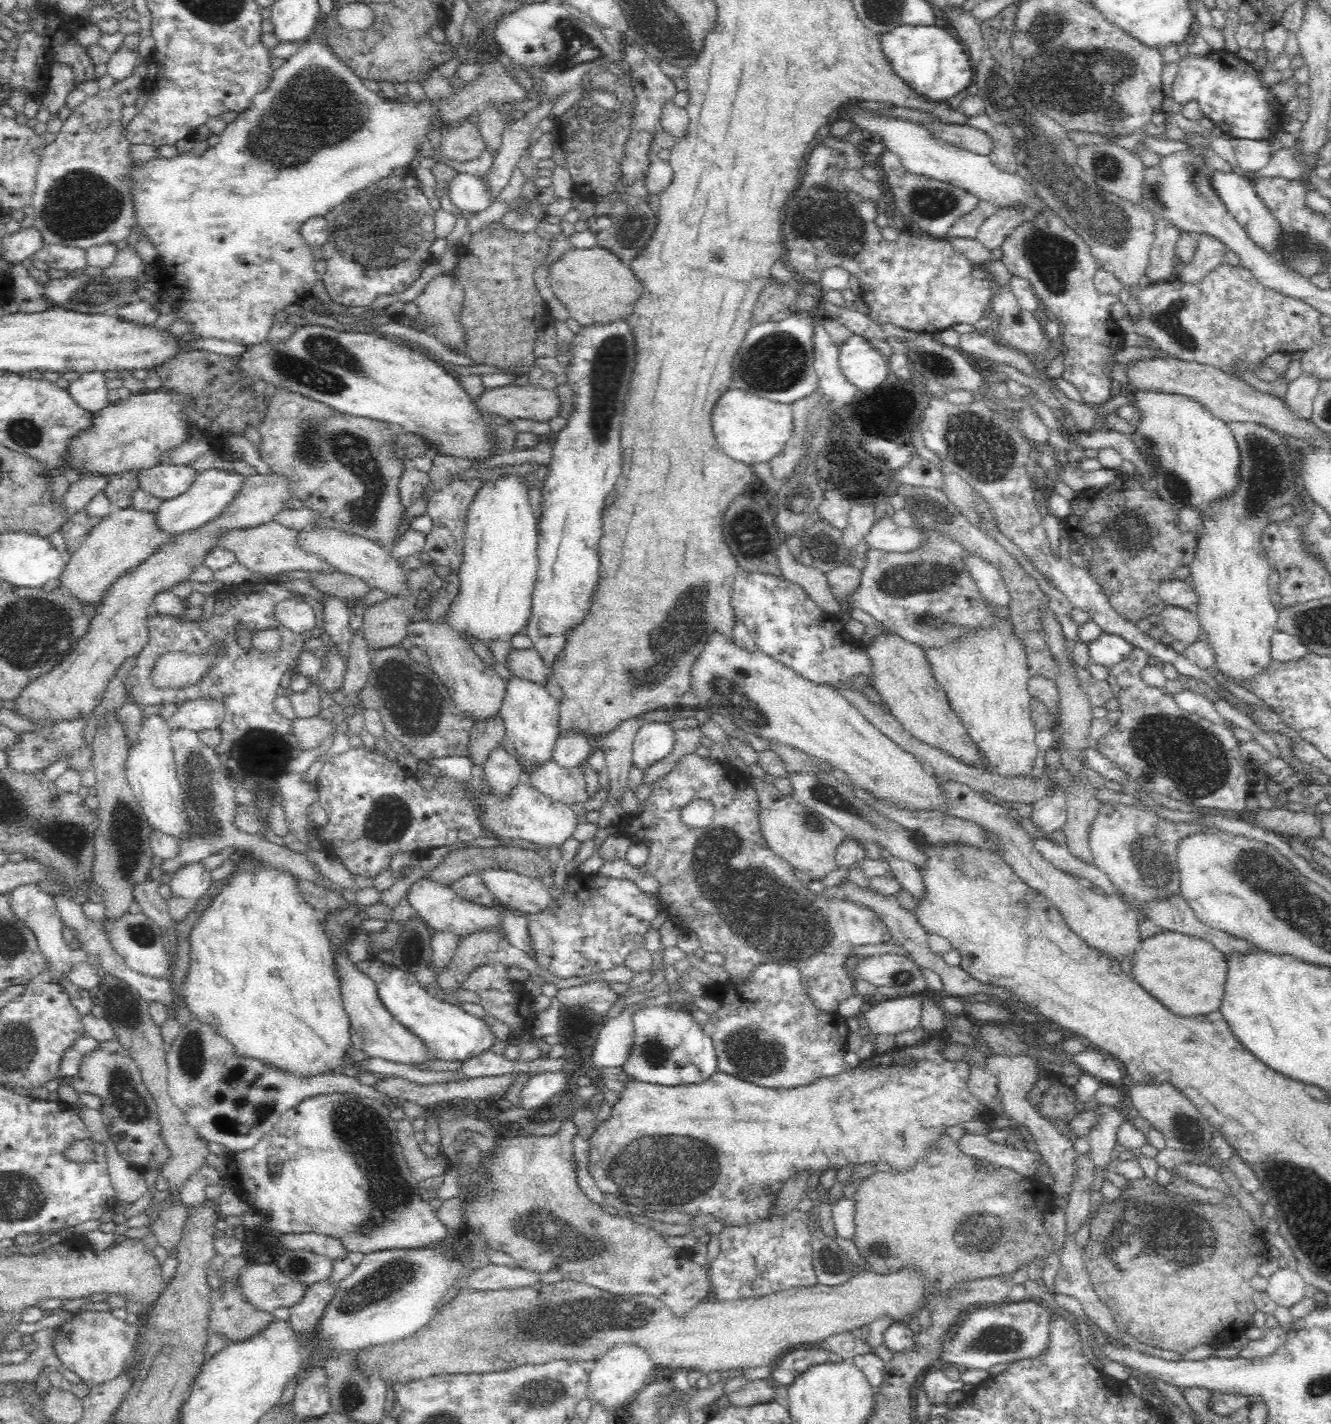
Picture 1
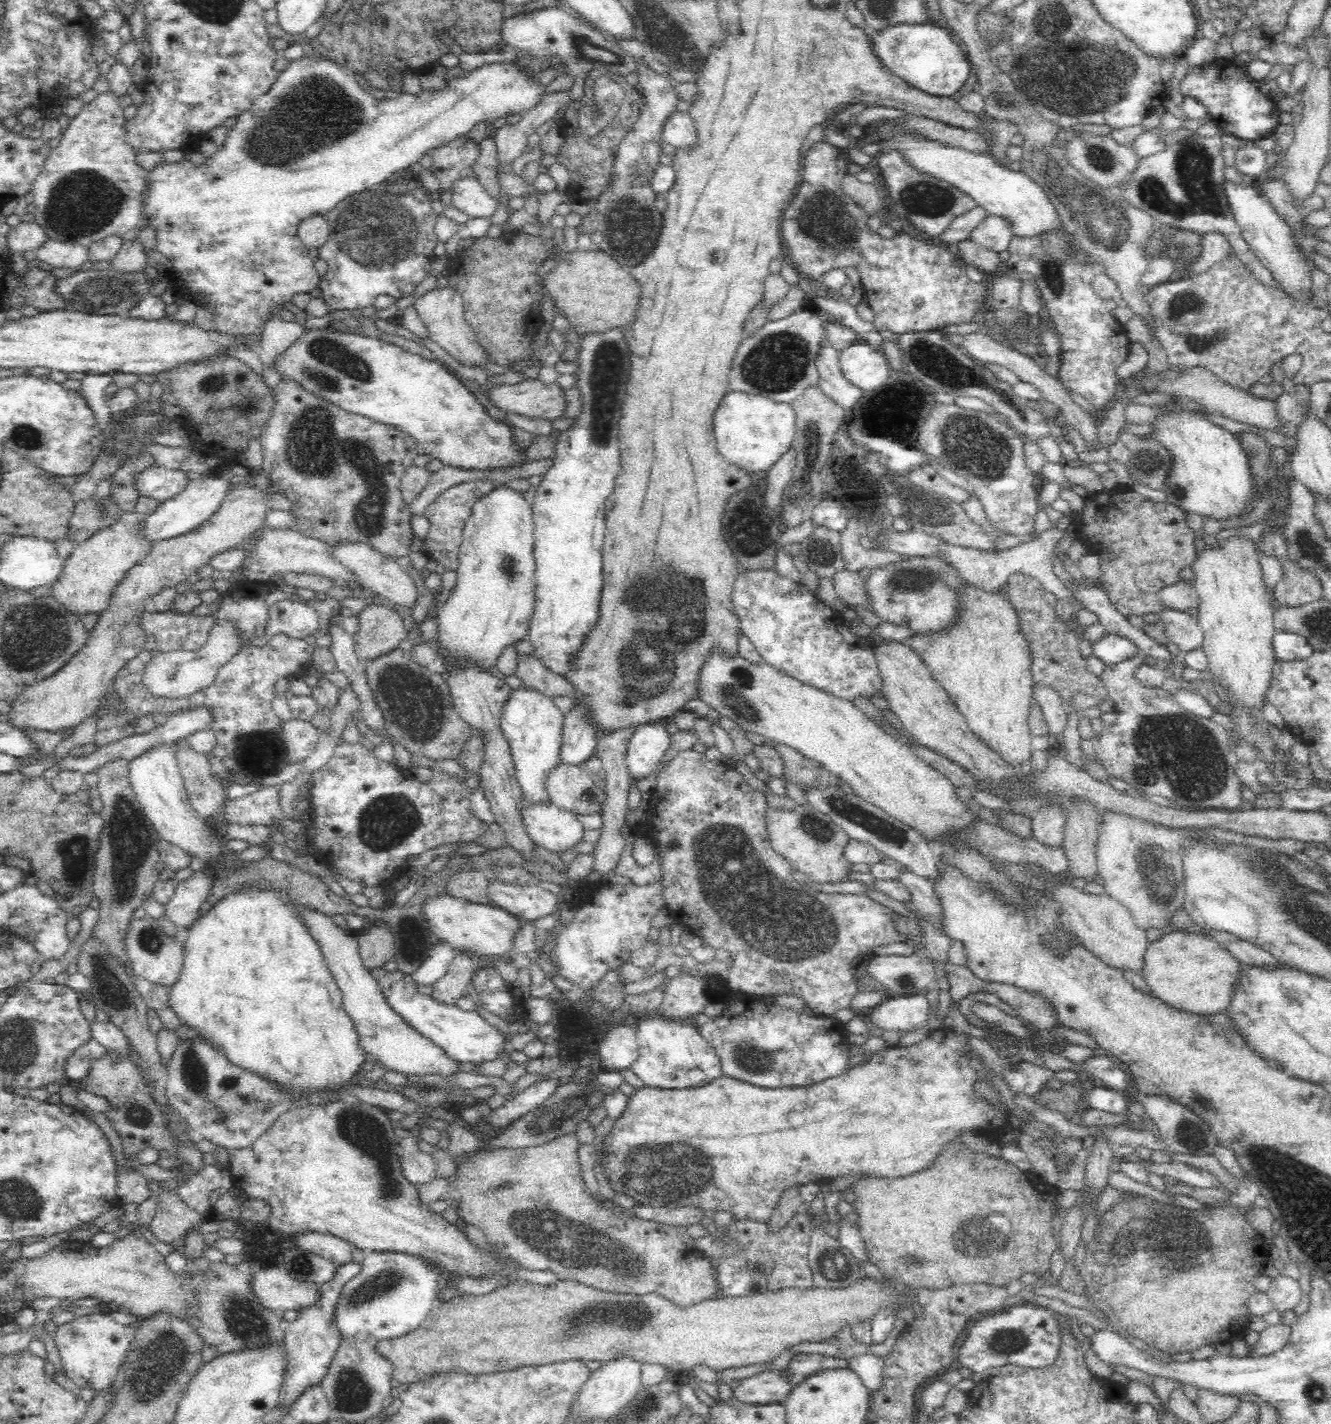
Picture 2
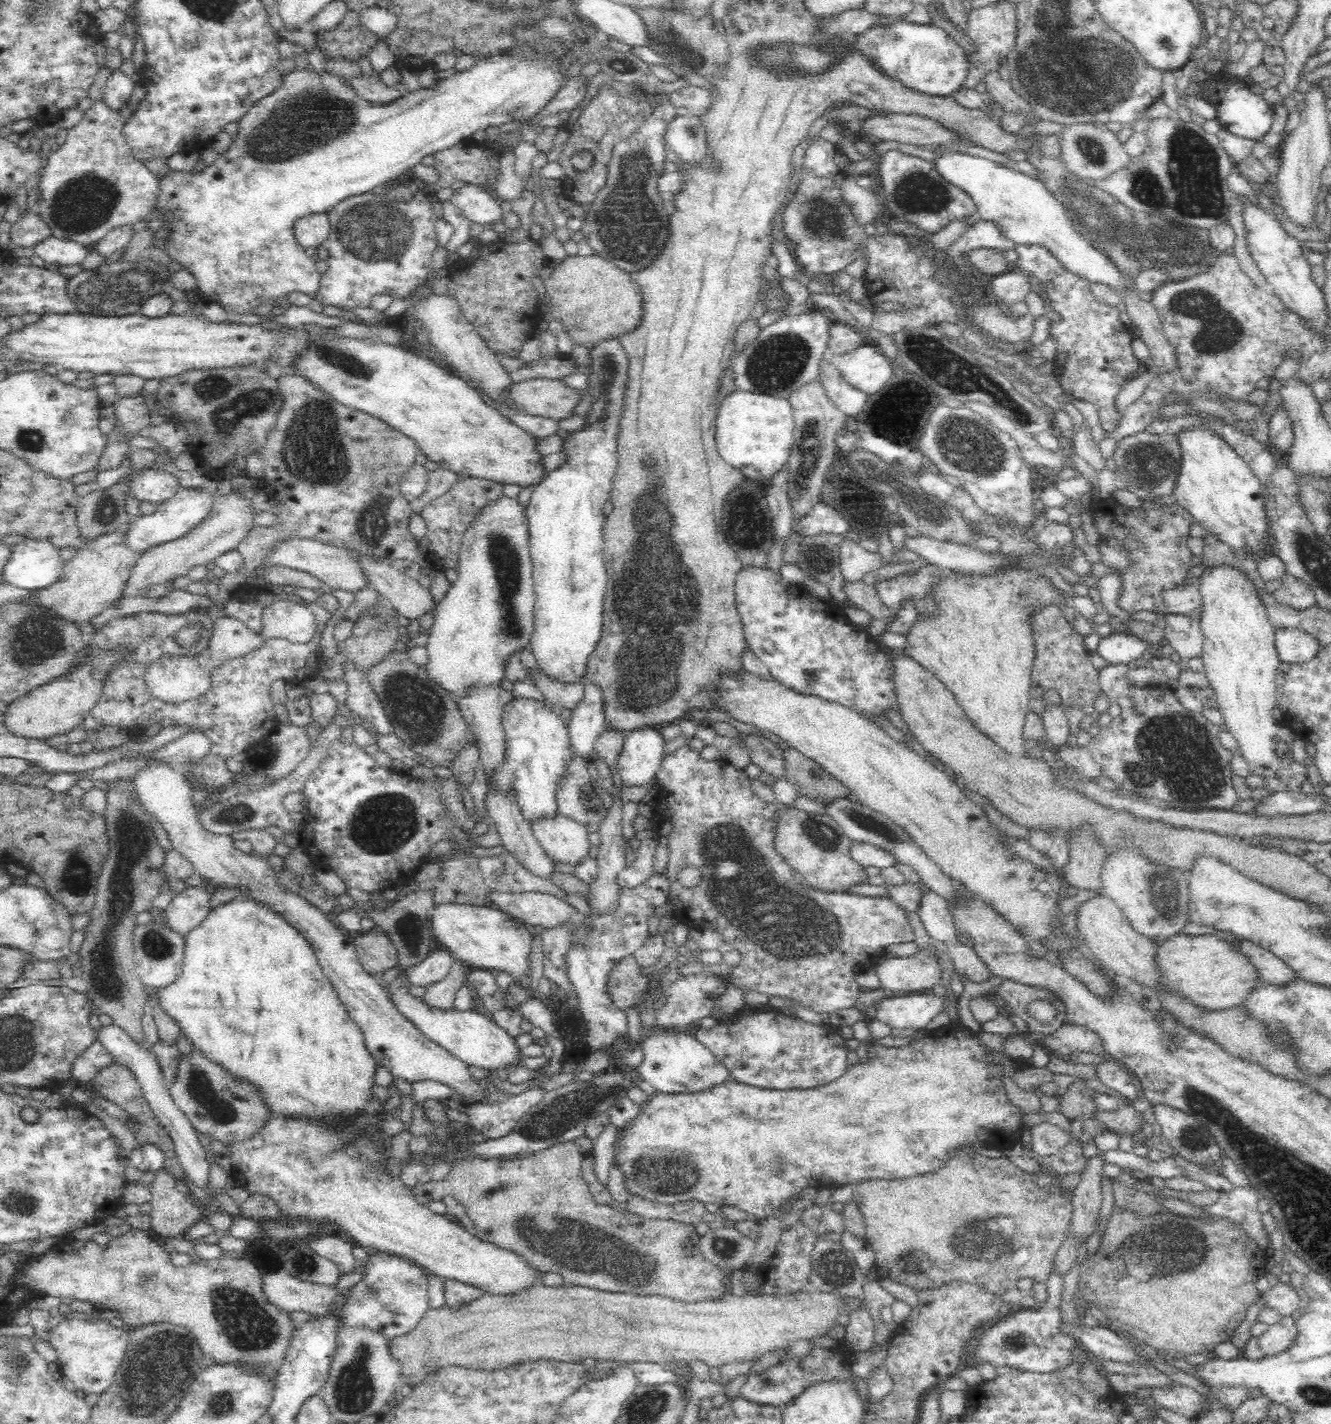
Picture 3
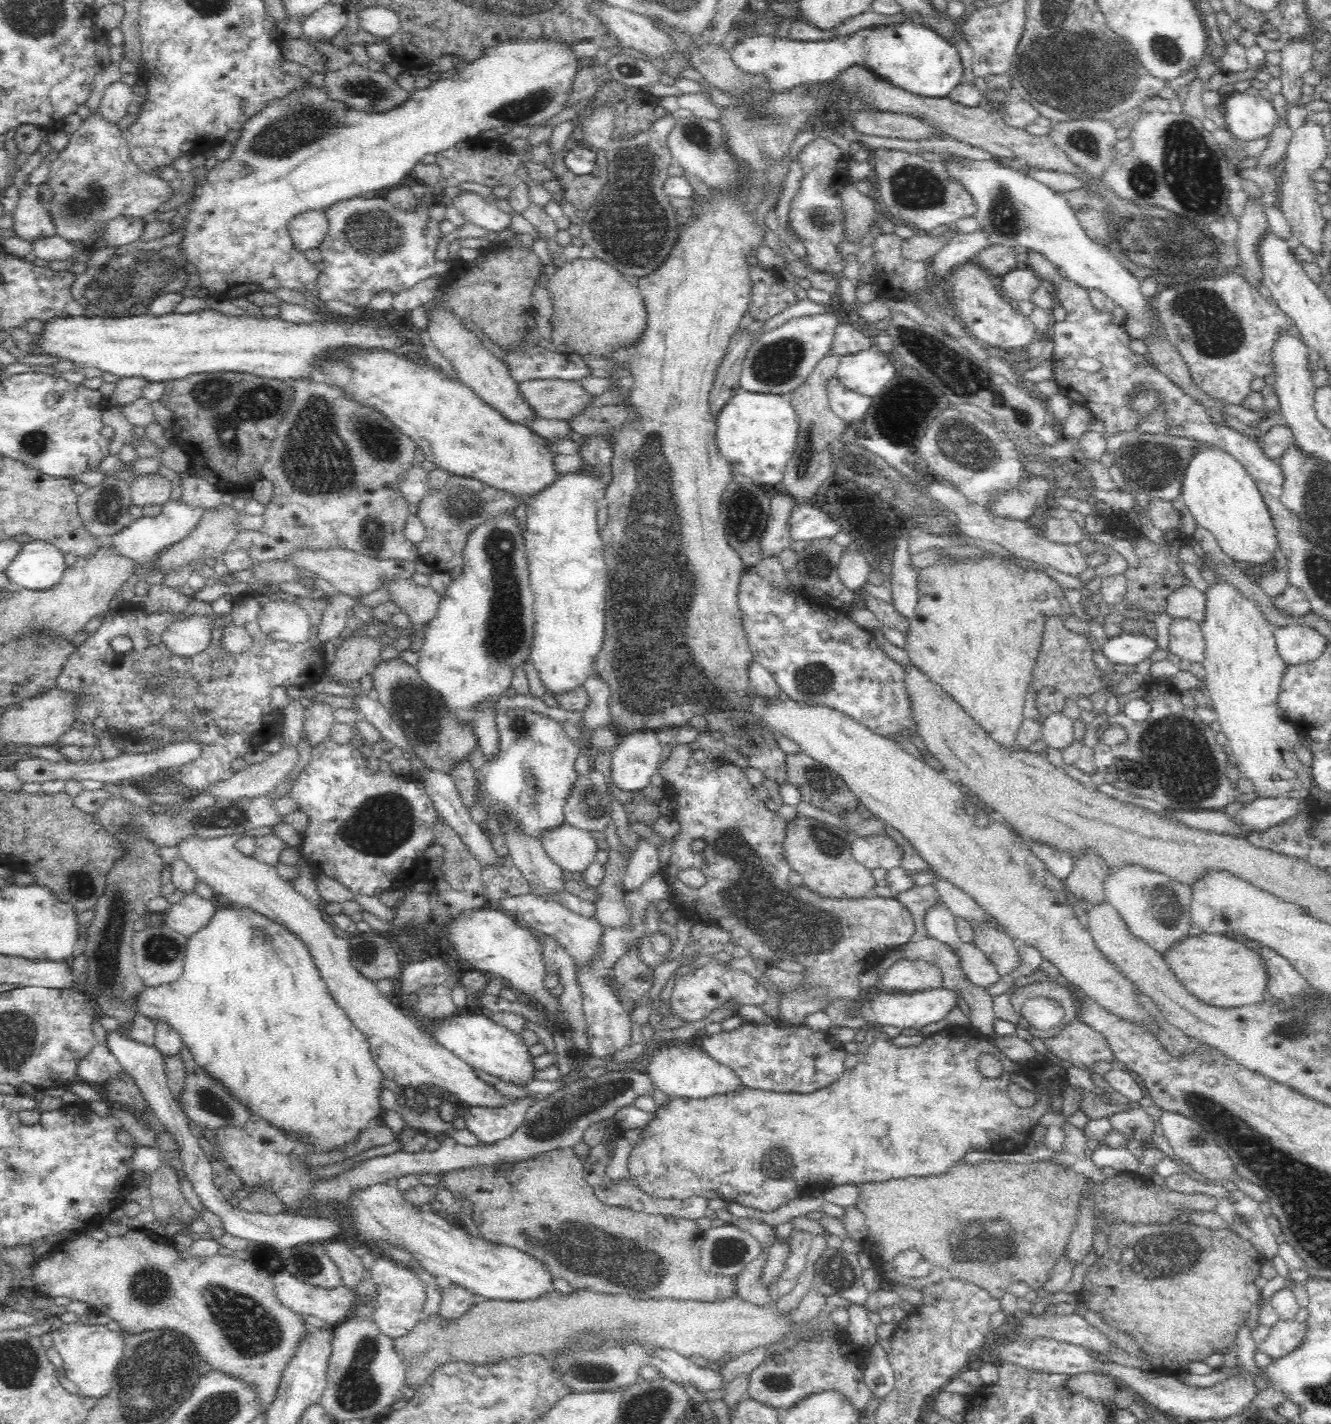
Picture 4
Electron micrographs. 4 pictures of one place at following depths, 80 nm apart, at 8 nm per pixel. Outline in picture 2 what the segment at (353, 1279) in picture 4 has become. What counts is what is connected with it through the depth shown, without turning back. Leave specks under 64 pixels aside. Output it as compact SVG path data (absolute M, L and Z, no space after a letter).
M310 1231L296 1235L293 1241L301 1249L313 1252L333 1262L337 1267L353 1262L351 1244L337 1236Z

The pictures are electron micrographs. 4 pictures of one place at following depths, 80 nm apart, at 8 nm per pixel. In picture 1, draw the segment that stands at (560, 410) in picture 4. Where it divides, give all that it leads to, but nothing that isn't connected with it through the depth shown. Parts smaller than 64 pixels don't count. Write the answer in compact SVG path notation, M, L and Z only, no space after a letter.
M541 384L486 389L474 402L487 419L496 415L508 421L514 418L550 421L559 416L561 405L557 390L543 388Z

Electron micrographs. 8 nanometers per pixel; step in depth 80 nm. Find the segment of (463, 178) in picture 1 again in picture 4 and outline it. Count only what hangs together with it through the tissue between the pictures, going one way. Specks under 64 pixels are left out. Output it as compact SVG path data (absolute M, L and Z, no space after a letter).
M465 188L451 202L468 223L480 226L486 232L504 232L506 228L515 229L513 216L488 203L481 190Z

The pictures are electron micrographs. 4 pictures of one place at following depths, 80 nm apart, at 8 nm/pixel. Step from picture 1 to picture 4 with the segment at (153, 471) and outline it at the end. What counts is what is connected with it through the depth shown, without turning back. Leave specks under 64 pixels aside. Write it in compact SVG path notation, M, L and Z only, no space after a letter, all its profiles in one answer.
M142 474L131 481L131 506L144 509L164 505L171 496L172 484L160 474Z

